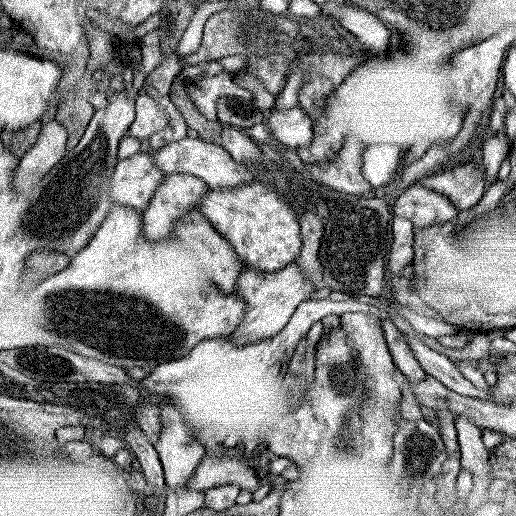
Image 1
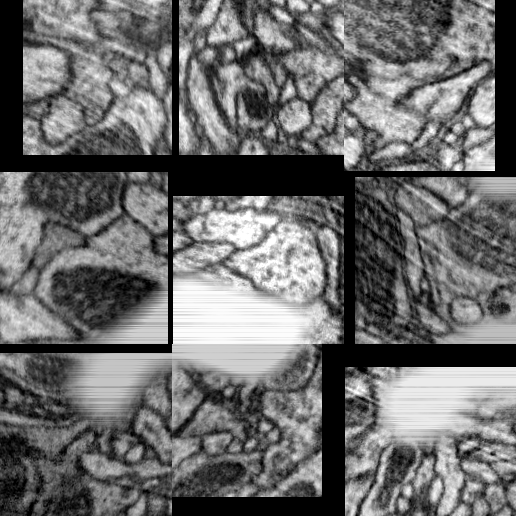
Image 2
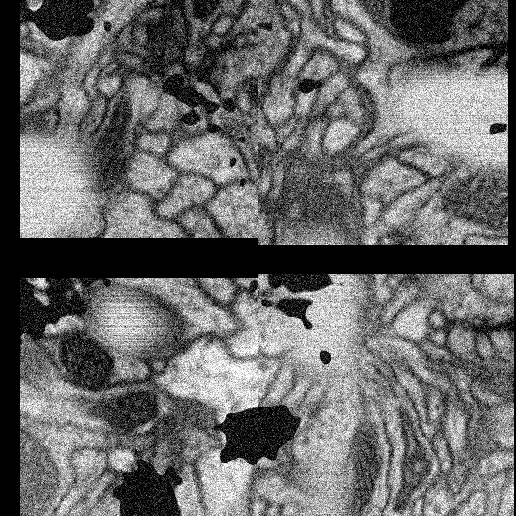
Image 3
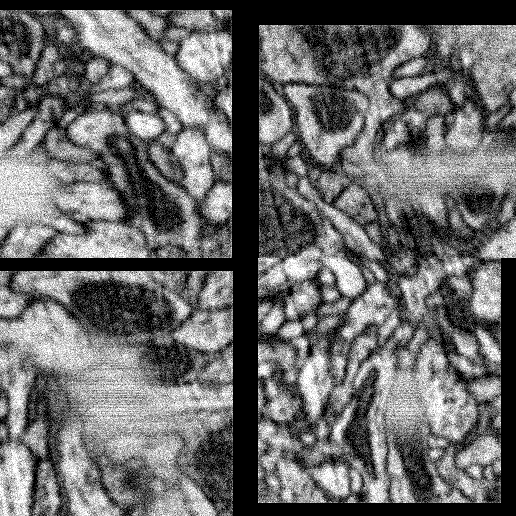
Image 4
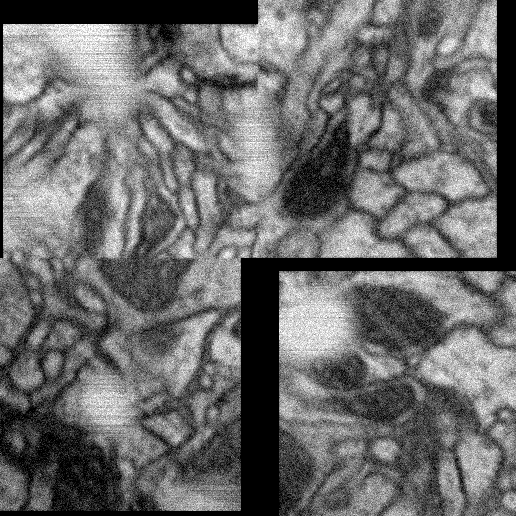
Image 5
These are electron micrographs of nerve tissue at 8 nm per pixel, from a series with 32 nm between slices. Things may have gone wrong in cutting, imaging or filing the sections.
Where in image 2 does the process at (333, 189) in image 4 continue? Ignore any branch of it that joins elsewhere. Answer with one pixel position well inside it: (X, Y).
(452, 187)

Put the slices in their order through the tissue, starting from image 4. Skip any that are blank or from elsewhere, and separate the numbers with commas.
4, 3, 5, 1, 2

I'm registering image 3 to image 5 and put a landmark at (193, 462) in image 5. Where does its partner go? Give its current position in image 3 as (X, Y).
(458, 189)

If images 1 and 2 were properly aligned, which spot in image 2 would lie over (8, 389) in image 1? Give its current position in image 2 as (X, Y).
(19, 404)

